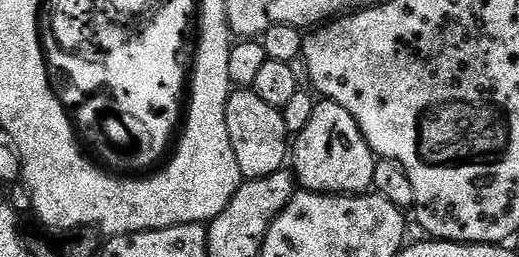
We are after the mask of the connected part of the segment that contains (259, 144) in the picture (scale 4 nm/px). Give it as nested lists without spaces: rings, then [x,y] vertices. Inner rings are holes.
[[[239,88],[229,96],[225,108],[225,120],[229,128],[229,140],[233,144],[233,156],[237,156],[237,168],[241,168],[244,179],[264,178],[284,169],[289,158],[289,135],[280,107],[265,104],[265,100],[261,100],[261,96],[257,96],[250,88]]]

